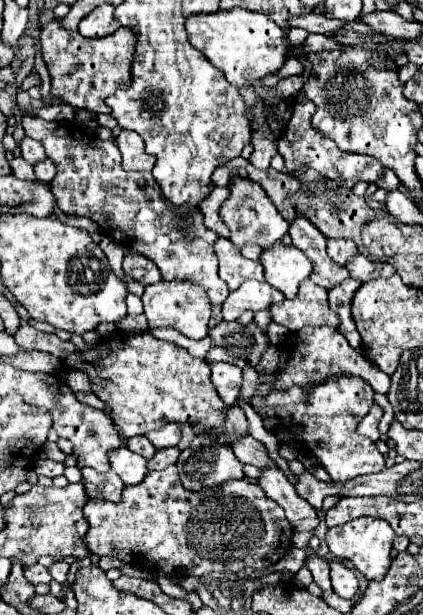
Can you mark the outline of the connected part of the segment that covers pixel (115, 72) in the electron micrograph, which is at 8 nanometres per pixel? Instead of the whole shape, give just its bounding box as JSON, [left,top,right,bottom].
[40,20,136,112]

